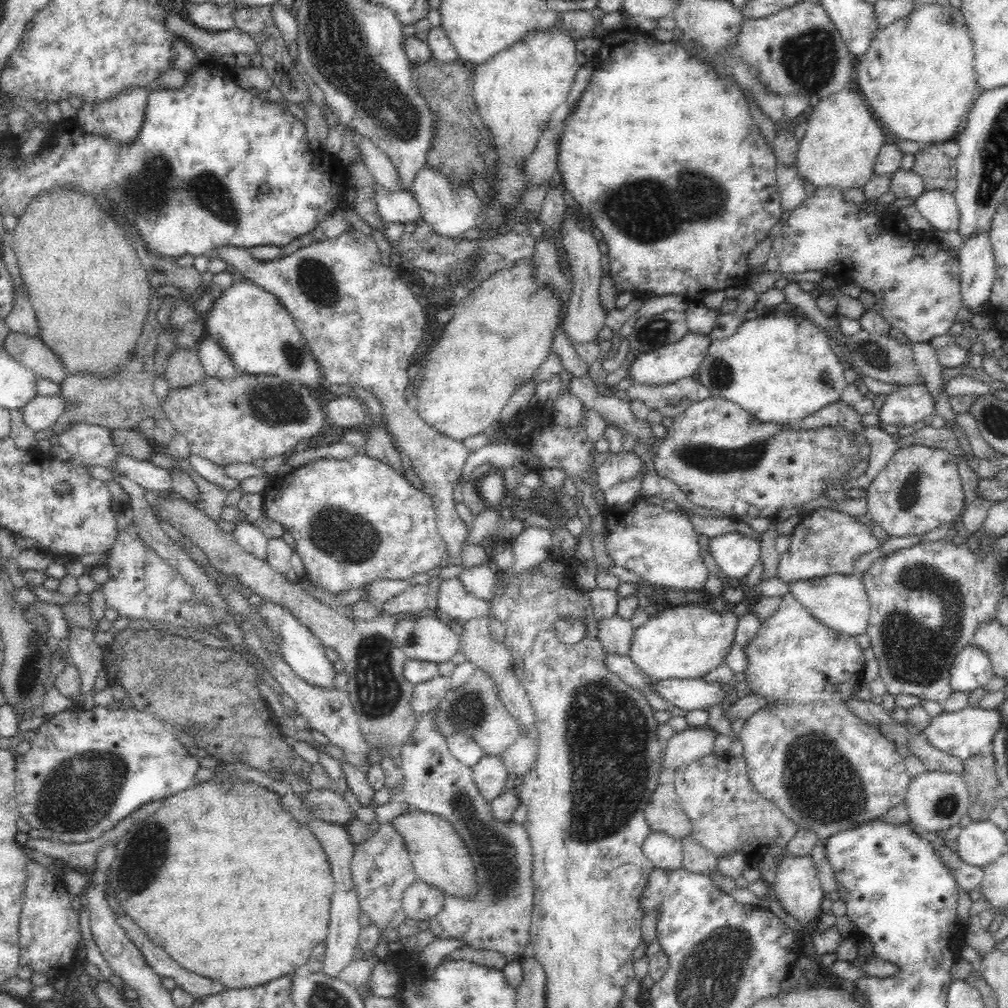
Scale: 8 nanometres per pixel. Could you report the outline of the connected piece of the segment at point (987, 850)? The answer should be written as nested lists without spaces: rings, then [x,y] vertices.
[[[972,821],[958,836],[959,857],[972,866],[985,867],[1007,852],[1007,839],[993,821]]]

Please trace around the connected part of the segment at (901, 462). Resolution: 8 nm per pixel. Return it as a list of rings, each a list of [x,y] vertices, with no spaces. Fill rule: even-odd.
[[[901,445],[869,483],[867,514],[891,536],[921,536],[954,520],[962,512],[964,490],[958,460],[947,450]]]

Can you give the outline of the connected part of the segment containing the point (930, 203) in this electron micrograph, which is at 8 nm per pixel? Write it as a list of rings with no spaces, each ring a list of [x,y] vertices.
[[[942,189],[925,190],[914,199],[913,204],[932,228],[942,232],[959,232],[959,209],[953,194]]]

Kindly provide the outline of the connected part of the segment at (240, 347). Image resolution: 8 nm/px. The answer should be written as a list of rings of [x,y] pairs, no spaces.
[[[251,281],[234,282],[220,294],[206,315],[206,332],[228,352],[238,370],[248,374],[271,374],[288,382],[297,380],[310,389],[325,382],[322,369],[313,358],[291,312],[274,294]]]

